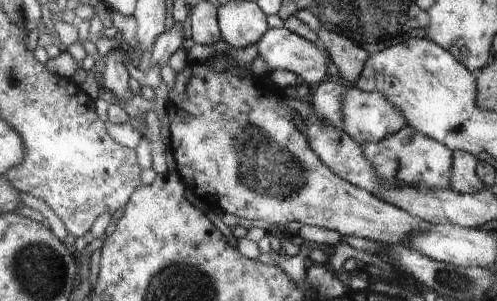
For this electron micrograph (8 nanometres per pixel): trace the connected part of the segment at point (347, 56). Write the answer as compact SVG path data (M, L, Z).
M321 27L317 34L320 45L331 56L339 74L351 84L356 82L371 54L347 38L346 35L339 34L337 31Z

